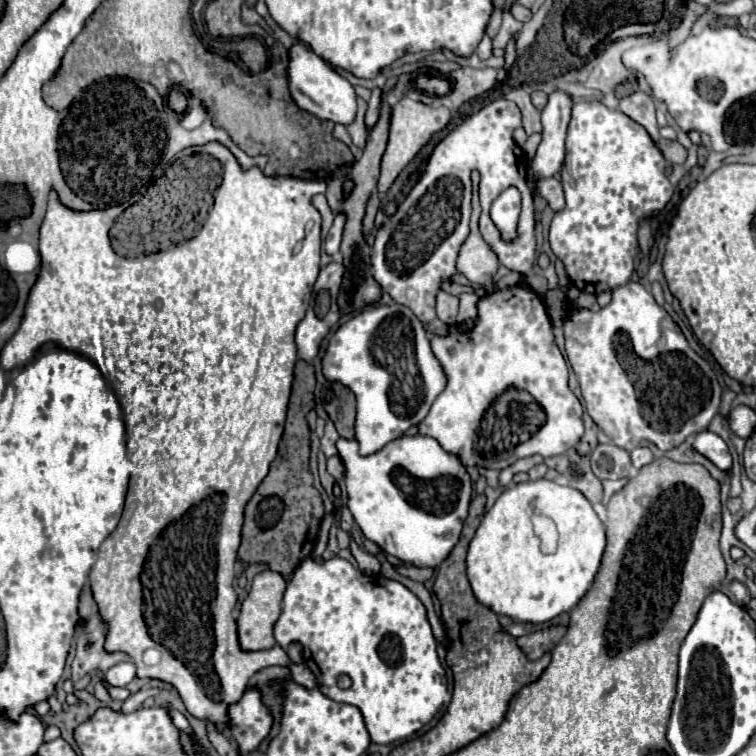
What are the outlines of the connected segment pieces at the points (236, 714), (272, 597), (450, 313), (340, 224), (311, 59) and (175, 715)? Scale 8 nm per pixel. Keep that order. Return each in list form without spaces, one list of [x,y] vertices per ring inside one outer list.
[[[248,690],[240,702],[232,704],[228,710],[230,732],[242,754],[250,754],[268,736],[272,716],[268,708],[260,702],[258,690]]]
[[[264,570],[254,576],[252,590],[248,598],[242,602],[242,612],[238,618],[238,636],[240,636],[240,646],[242,650],[266,650],[276,644],[274,640],[274,624],[282,612],[282,596],[286,590],[286,580],[282,574]]]
[[[440,290],[438,292],[438,298],[436,298],[436,312],[438,312],[438,318],[446,324],[454,324],[456,320],[456,314],[458,314],[458,298]]]
[[[338,214],[334,218],[334,224],[326,236],[326,254],[336,256],[340,250],[340,240],[342,240],[342,230],[344,230],[344,216]]]
[[[294,44],[290,48],[290,66],[288,66],[288,78],[290,78],[290,94],[294,98],[294,102],[322,118],[322,120],[332,120],[338,124],[352,124],[356,118],[356,94],[352,84],[338,74],[332,66],[328,66],[320,56],[316,56],[312,50],[308,50],[302,44]]]
[[[171,710],[172,722],[178,728],[187,733],[190,736],[194,735],[194,731],[191,728],[186,717],[177,710]]]

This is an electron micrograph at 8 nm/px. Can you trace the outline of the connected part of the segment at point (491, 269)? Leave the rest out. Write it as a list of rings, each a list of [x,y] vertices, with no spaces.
[[[474,216],[472,220],[472,232],[462,246],[462,252],[458,256],[458,272],[464,274],[470,282],[476,284],[488,284],[492,276],[496,274],[500,262],[494,250],[484,242],[480,230],[478,230],[478,220]]]

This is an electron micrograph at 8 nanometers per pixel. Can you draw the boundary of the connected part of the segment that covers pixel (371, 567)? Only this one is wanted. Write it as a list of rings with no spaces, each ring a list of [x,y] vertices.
[[[350,538],[349,548],[362,572],[366,574],[378,574],[380,572],[381,563],[379,560],[360,548],[352,538]]]

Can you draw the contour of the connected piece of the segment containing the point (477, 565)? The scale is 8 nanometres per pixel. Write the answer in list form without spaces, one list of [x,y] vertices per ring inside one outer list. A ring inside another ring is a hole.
[[[546,478],[528,480],[528,482],[520,482],[520,484],[512,484],[512,486],[504,488],[504,492],[498,496],[494,506],[484,514],[468,547],[466,573],[470,586],[474,590],[474,596],[478,598],[478,602],[488,606],[492,612],[510,616],[516,622],[540,624],[540,622],[556,618],[562,612],[568,612],[588,592],[588,588],[592,586],[594,576],[600,568],[604,546],[606,546],[604,524],[600,522],[592,504],[580,490],[576,490],[572,486],[556,484]],[[538,504],[542,504],[542,512],[536,510]],[[534,514],[542,514],[546,518],[552,518],[552,522],[556,522],[556,528],[560,534],[556,554],[540,552],[538,538],[532,528]]]

